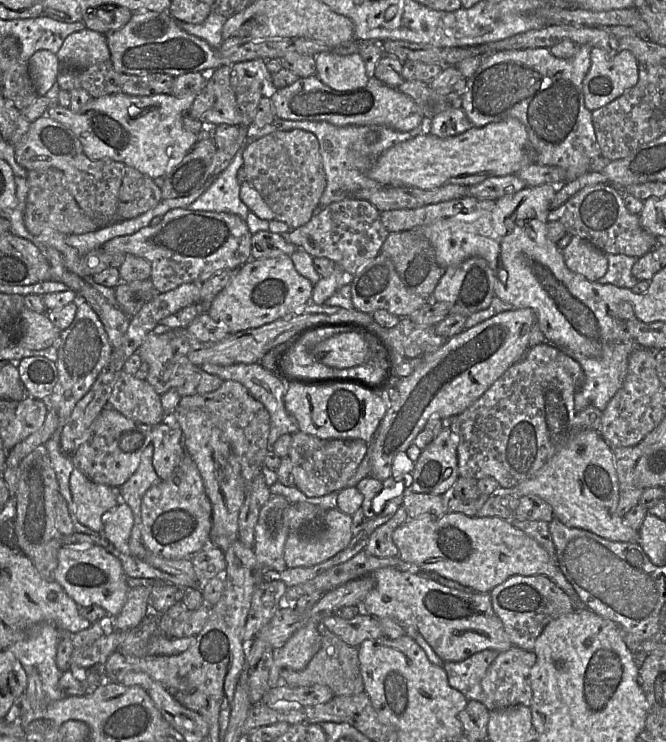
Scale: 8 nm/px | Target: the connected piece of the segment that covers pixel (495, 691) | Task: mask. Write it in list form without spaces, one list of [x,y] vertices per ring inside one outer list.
[[[513,646],[499,652],[481,681],[483,704],[489,711],[515,705],[531,705],[531,668],[537,661],[533,651]]]

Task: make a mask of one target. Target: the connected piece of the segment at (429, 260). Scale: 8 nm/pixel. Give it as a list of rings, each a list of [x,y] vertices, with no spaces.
[[[406,230],[390,233],[382,245],[381,253],[391,259],[402,282],[411,292],[426,299],[432,297],[444,269],[437,263],[431,243],[421,232]]]

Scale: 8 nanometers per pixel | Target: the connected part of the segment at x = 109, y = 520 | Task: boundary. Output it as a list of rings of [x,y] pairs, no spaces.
[[[120,501],[116,507],[104,513],[103,537],[117,550],[128,554],[129,539],[134,524],[134,517],[131,508]]]

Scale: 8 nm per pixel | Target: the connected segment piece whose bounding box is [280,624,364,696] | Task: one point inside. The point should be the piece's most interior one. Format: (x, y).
(336, 665)

